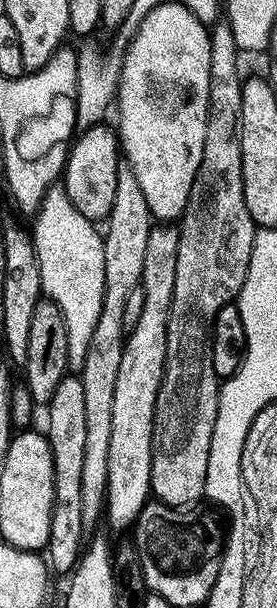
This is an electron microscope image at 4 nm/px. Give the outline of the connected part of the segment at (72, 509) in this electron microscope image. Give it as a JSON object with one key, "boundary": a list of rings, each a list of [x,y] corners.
{"boundary":[[[69,374],[62,378],[62,382],[58,382],[58,390],[54,390],[54,398],[50,398],[46,412],[48,412],[46,435],[54,466],[54,502],[46,560],[53,573],[68,574],[75,569],[80,559],[82,545],[86,540],[82,526],[82,465],[86,454],[86,401],[79,375]]]}

